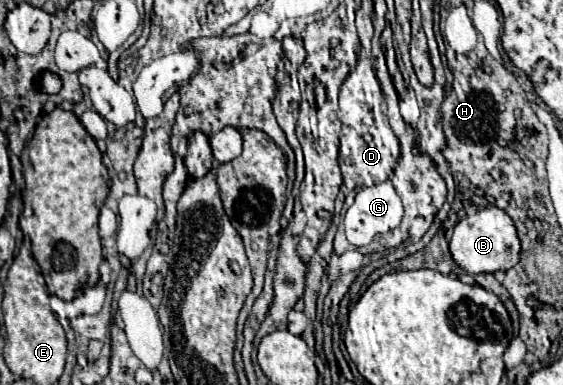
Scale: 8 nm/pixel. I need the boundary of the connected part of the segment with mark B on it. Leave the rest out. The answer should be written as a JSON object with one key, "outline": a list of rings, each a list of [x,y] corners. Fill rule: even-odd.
{"outline":[[[484,207],[474,215],[460,219],[450,239],[450,253],[454,261],[468,273],[494,273],[508,271],[520,259],[520,239],[516,235],[514,221],[504,209]]]}

